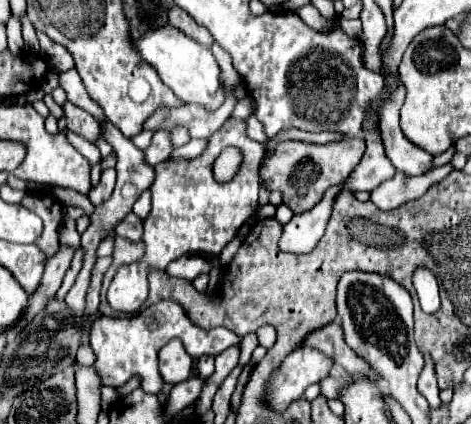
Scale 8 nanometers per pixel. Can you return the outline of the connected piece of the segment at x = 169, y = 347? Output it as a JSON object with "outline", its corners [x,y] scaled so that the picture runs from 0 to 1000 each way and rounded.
{"outline":[[[380,800],[359,804],[338,828],[338,880],[359,908],[384,903],[410,880],[410,847],[389,823],[389,809]]]}

